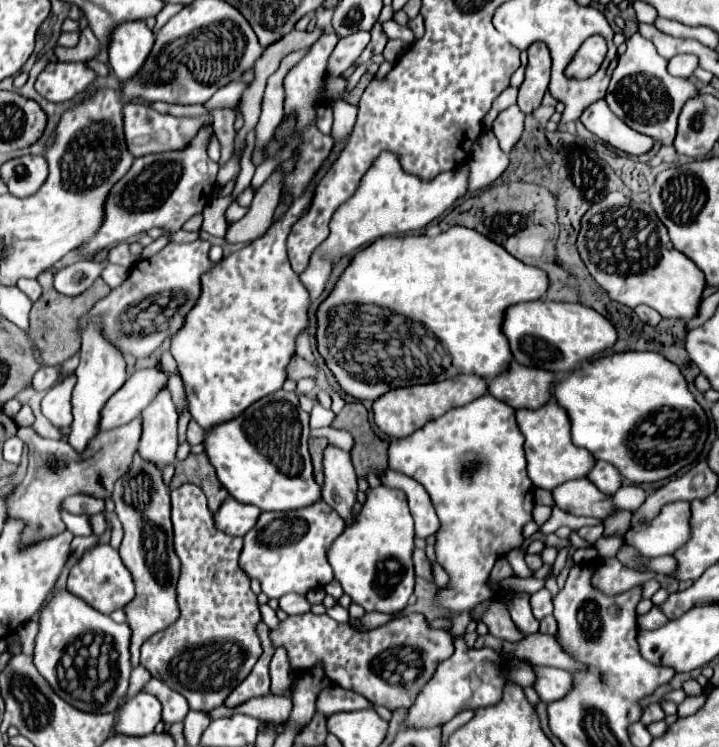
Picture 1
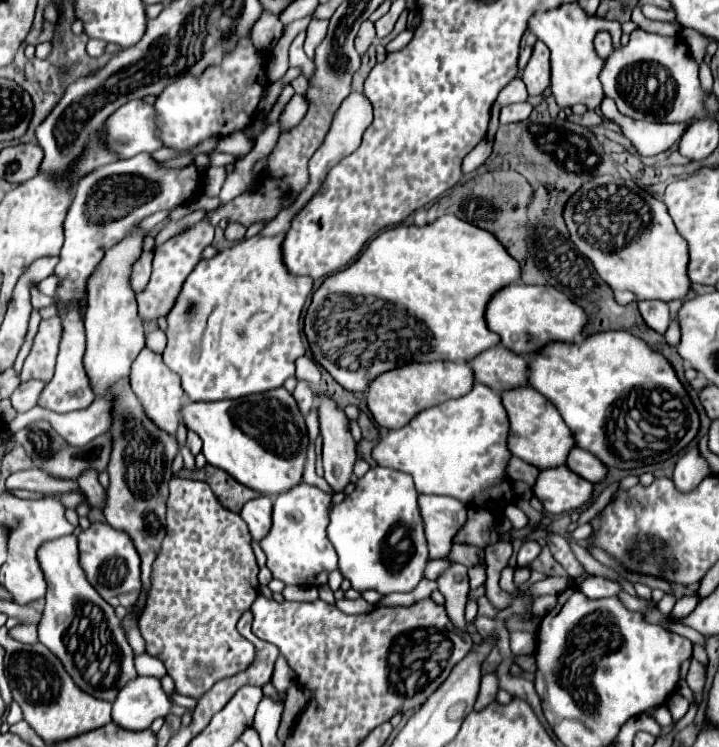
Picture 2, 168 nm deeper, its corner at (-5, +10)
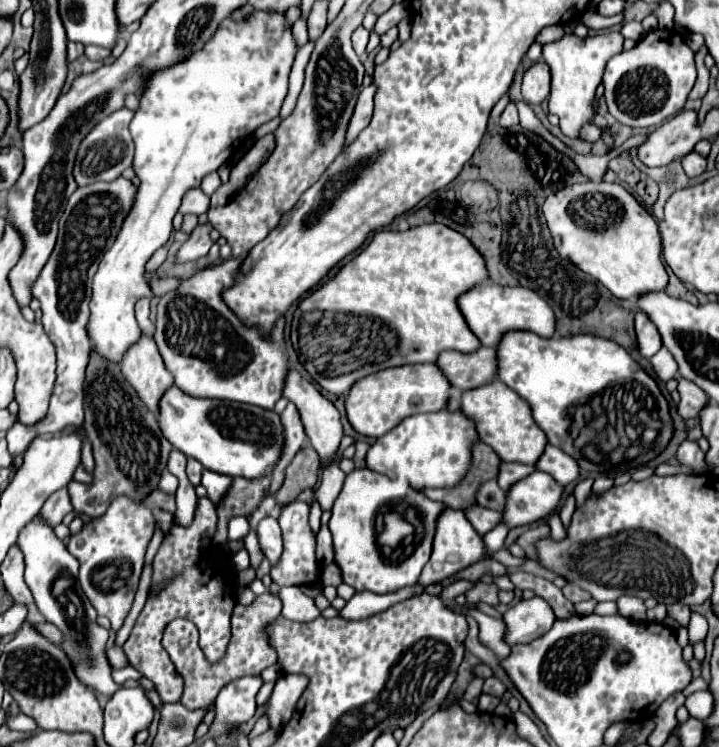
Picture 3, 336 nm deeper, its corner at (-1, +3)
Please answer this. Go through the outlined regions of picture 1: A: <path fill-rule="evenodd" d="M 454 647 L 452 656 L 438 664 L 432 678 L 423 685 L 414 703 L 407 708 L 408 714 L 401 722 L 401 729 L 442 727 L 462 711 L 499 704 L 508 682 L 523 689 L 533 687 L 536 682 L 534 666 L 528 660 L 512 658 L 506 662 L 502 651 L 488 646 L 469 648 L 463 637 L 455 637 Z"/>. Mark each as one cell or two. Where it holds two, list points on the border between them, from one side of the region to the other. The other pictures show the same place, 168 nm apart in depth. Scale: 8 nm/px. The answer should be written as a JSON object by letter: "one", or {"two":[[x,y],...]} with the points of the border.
{"A":"one"}

